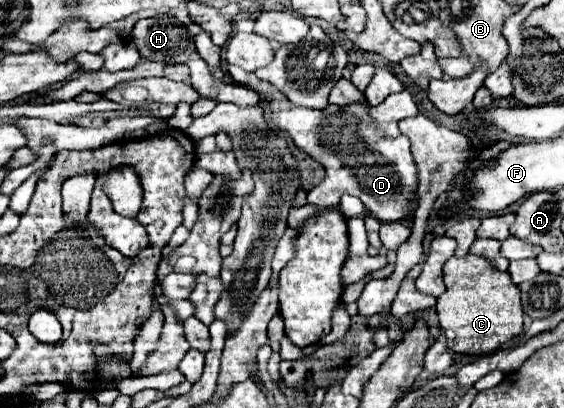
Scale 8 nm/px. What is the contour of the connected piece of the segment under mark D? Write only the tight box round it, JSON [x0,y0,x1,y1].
[228,65,416,223]

